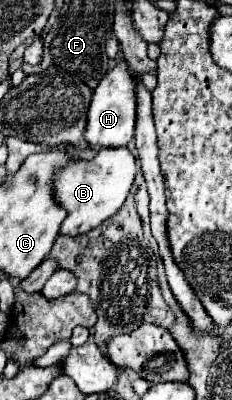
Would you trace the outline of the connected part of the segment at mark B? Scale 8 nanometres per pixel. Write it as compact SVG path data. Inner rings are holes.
M102 148L96 158L92 160L80 160L80 162L70 162L62 172L54 174L54 200L60 208L66 210L66 218L60 226L60 234L64 236L80 236L96 228L100 222L108 220L112 214L116 214L136 176L136 160L130 154L128 148Z

